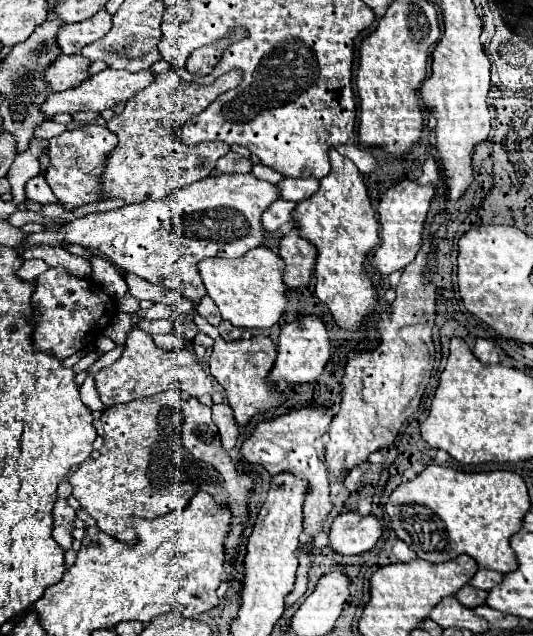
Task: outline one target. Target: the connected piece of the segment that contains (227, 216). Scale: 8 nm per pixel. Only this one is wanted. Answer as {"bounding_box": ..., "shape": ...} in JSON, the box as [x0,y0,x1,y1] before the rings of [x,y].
{"bounding_box":[22,174,276,304],"shape":[[[252,174],[210,176],[174,190],[164,200],[128,204],[118,210],[88,214],[62,224],[58,230],[44,228],[40,232],[26,234],[22,248],[64,246],[64,242],[80,244],[108,256],[116,266],[134,272],[152,284],[182,290],[184,298],[198,304],[204,298],[206,288],[198,276],[196,264],[208,256],[238,258],[250,248],[262,244],[264,230],[260,226],[260,214],[276,198],[276,186],[254,178]]]}

